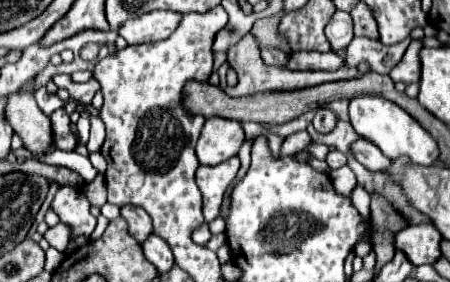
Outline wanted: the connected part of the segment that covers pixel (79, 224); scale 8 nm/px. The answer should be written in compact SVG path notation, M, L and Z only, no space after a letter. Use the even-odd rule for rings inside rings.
M60 187L54 201L52 209L58 213L60 221L68 223L72 227L72 241L68 245L68 253L74 249L74 237L76 235L90 235L96 227L96 217L90 215L90 203L82 189L76 187Z

